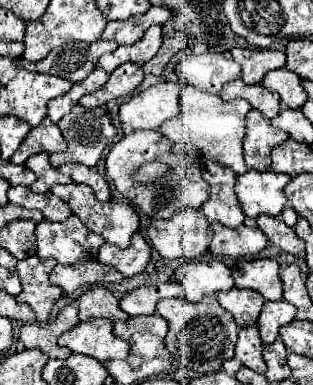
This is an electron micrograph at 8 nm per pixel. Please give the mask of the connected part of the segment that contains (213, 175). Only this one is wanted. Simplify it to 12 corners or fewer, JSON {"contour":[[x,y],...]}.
{"contour":[[206,164],[210,198],[202,212],[230,228],[244,224],[234,192],[236,174]]}

